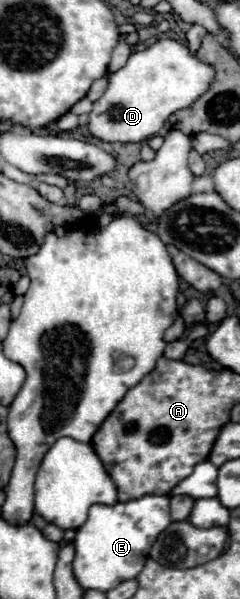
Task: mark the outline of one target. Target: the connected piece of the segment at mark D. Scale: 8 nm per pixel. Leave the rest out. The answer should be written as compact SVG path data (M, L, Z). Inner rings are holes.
M160 39L148 49L132 53L122 69L110 73L110 85L106 93L94 103L90 111L88 129L94 137L108 143L146 141L162 129L174 111L192 105L208 89L212 75L212 67L190 55L186 45L174 39Z

